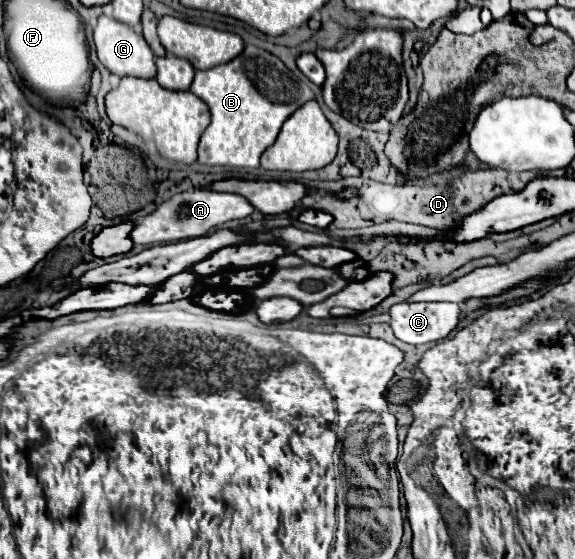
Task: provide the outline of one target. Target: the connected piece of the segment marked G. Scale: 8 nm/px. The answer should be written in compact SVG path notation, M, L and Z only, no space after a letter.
M99 16L97 26L93 30L93 38L95 38L95 46L97 46L97 56L109 72L113 72L117 76L155 78L155 72L157 72L155 56L143 38L141 22L139 26L125 26L121 22L117 22L115 18Z

